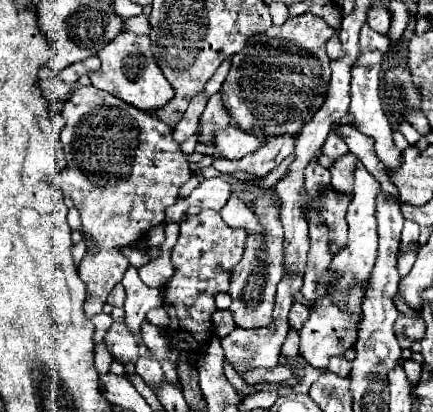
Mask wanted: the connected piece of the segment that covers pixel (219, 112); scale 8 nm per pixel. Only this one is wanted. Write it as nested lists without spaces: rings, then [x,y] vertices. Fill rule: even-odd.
[[[217,91],[207,101],[207,107],[201,115],[201,135],[197,136],[197,141],[200,143],[214,145],[213,131],[223,129],[231,123],[231,115],[225,109],[221,97],[223,97],[223,91]]]

